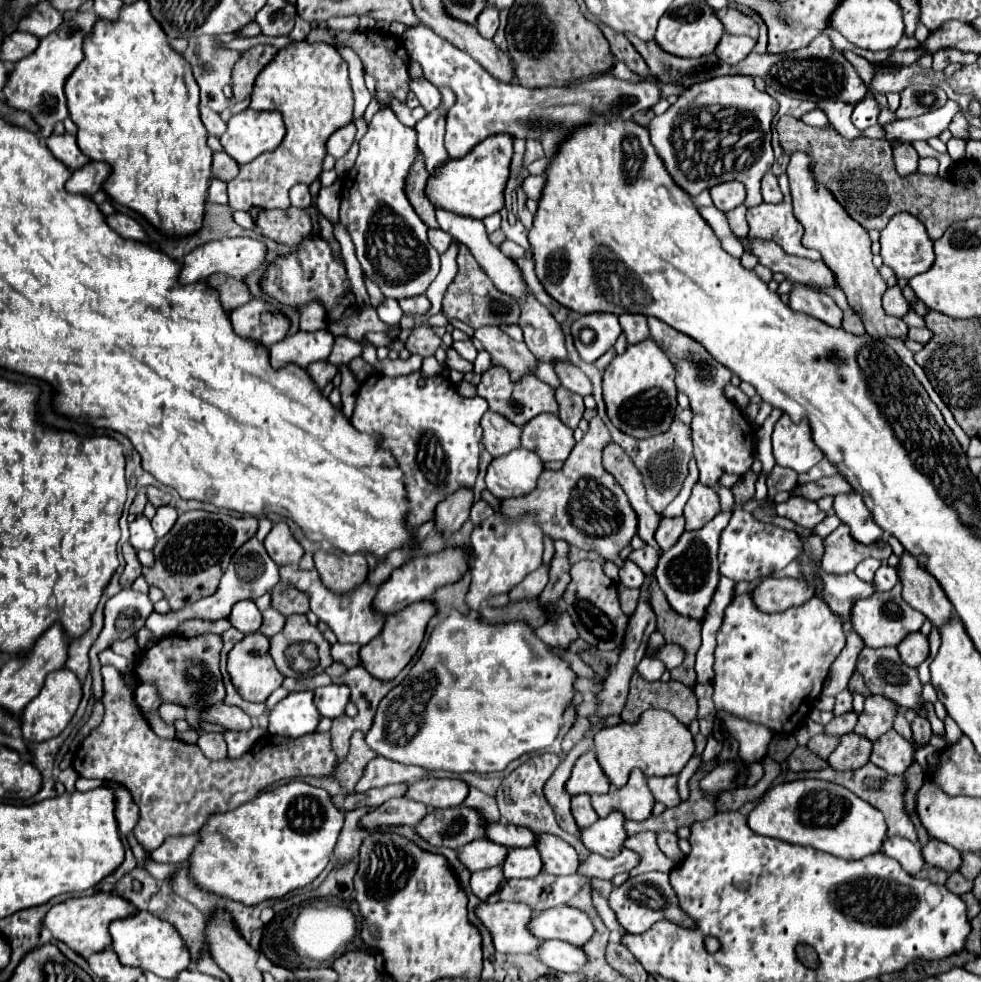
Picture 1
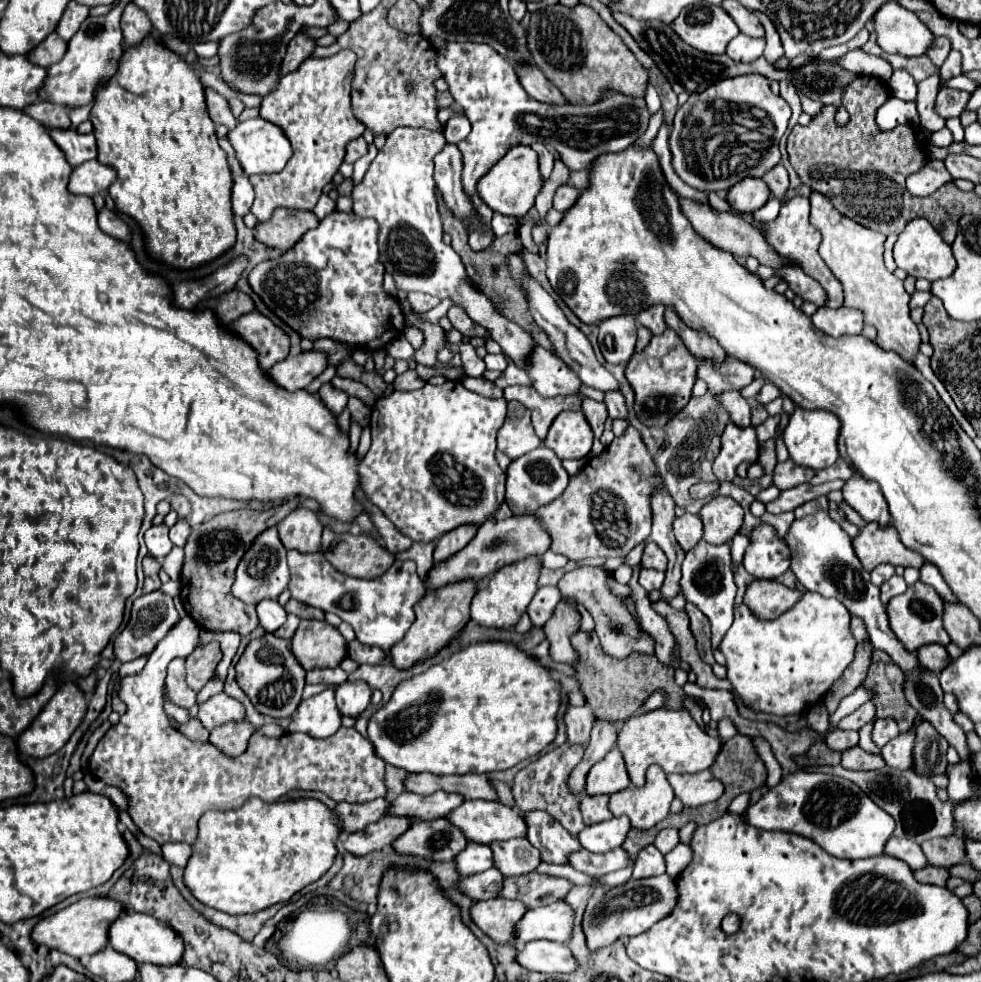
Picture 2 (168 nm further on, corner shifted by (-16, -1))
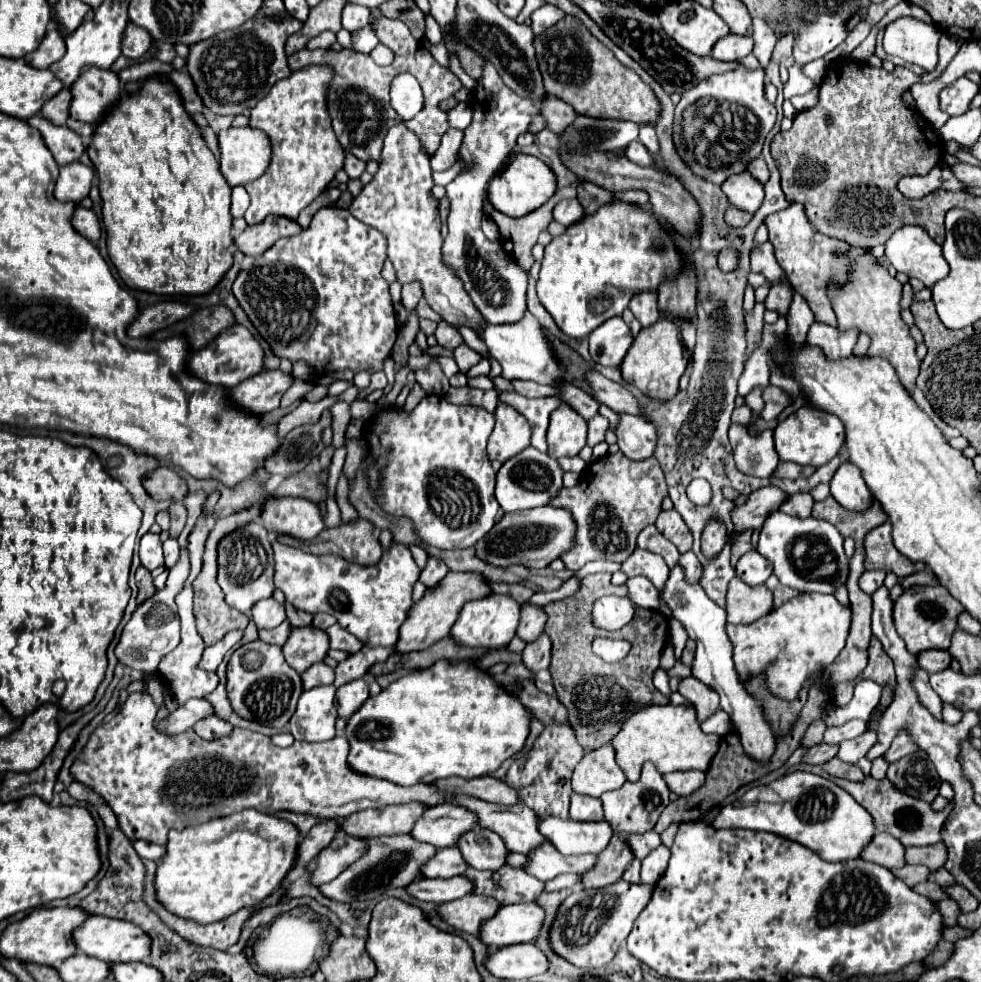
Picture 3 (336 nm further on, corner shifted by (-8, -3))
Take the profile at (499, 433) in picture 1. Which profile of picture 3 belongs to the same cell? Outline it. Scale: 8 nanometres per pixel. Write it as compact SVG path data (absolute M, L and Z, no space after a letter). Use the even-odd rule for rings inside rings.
M498 404L494 410L496 426L488 438L490 460L506 462L530 446L530 426L520 412L508 404Z

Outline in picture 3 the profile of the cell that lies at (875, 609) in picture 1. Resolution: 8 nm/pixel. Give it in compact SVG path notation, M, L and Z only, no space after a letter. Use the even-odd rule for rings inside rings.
M912 586L908 592L898 596L894 602L894 626L898 636L906 642L908 652L918 654L922 650L940 648L948 650L952 632L956 630L956 618L962 612L962 604L950 596L950 592L944 586Z

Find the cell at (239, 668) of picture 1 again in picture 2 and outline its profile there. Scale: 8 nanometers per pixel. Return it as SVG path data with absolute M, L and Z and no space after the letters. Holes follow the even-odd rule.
M264 634L262 638L252 640L236 664L238 686L260 714L272 716L276 720L290 718L296 712L298 704L302 702L302 690L306 686L304 676L306 670L296 662L290 650L290 640L282 640L274 634Z

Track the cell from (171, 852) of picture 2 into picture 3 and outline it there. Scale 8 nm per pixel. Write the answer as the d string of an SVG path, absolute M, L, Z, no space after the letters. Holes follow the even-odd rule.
M136 840L136 842L134 842L134 848L136 848L136 852L138 852L142 858L154 860L154 862L162 860L162 858L164 858L164 852L166 852L164 846L158 846L158 844L152 844L152 842L146 842L146 840Z

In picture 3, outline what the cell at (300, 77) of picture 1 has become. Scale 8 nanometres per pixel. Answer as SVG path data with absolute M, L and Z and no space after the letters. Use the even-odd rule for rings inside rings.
M312 64L280 80L252 108L250 126L268 134L272 142L272 162L258 180L252 180L244 186L252 200L244 214L250 226L262 222L268 214L280 214L296 220L300 210L318 198L334 174L342 168L344 148L336 140L326 104L330 82L332 68L324 68L324 64Z

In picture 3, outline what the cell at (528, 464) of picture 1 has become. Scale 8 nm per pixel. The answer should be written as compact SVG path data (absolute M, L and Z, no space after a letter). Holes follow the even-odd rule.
M528 446L524 452L502 464L502 468L498 470L498 480L500 480L496 482L498 504L502 506L504 512L518 512L518 510L546 506L562 488L562 468L548 454Z

